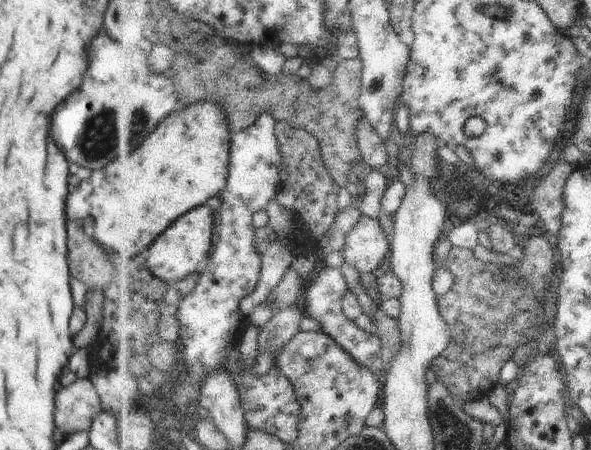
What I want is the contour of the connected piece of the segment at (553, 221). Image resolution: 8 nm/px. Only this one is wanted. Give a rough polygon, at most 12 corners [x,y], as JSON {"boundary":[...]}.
{"boundary":[[559,160],[534,191],[533,205],[550,234],[562,230],[563,188],[574,172]]}

